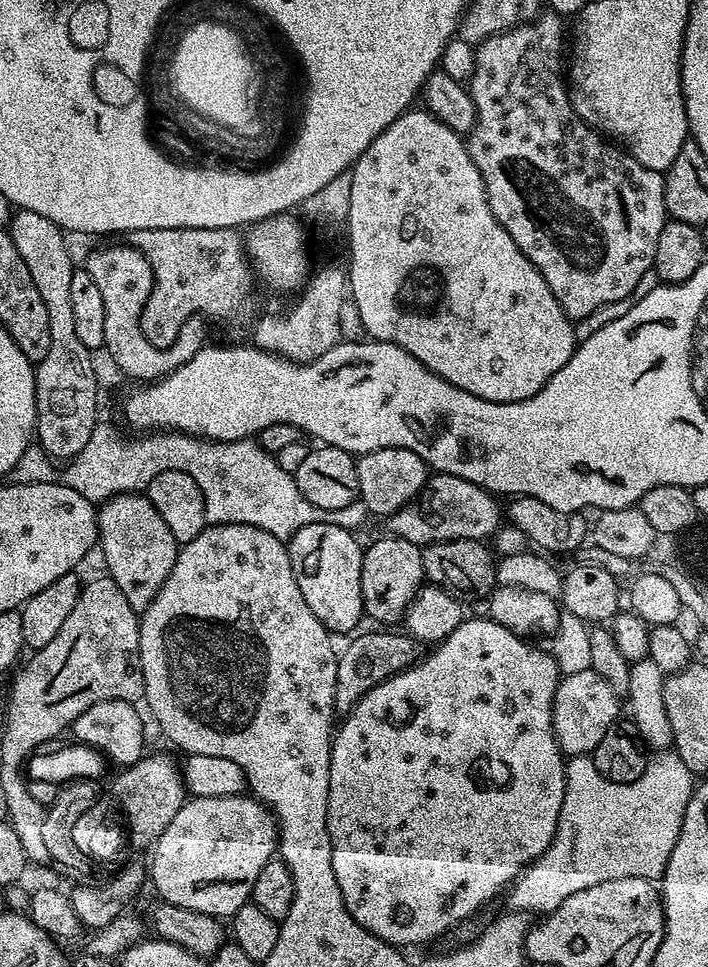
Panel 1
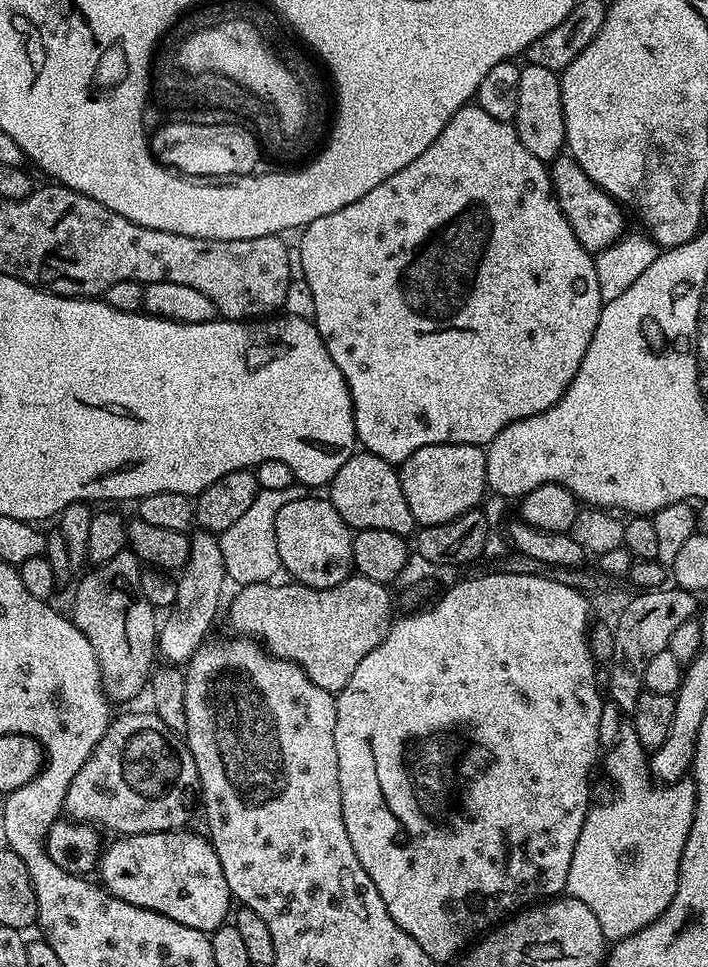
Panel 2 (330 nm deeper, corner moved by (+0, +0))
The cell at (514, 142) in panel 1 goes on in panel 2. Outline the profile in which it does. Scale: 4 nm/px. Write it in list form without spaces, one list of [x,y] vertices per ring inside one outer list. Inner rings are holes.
[[[561,154],[551,161],[552,189],[556,191],[558,202],[566,214],[578,242],[595,254],[604,248],[615,244],[621,236],[625,235],[624,216],[621,205],[615,198],[606,194],[599,186],[586,175],[582,166],[567,154]],[[621,212],[621,213],[620,213]]]

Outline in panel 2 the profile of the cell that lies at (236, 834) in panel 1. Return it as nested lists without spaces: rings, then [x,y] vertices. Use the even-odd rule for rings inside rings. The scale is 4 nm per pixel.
[[[177,830],[174,832],[147,832],[146,834],[138,834],[137,836],[121,835],[112,845],[105,847],[99,855],[98,873],[100,872],[100,880],[103,891],[112,893],[113,896],[122,898],[122,902],[130,902],[139,908],[146,910],[154,910],[158,914],[162,914],[166,918],[172,918],[176,922],[182,922],[182,926],[190,926],[199,932],[213,933],[220,928],[229,919],[228,907],[233,907],[232,891],[230,886],[226,886],[226,874],[222,874],[222,862],[218,862],[218,854],[214,850],[212,841],[207,835],[196,832],[188,832],[189,830]]]

